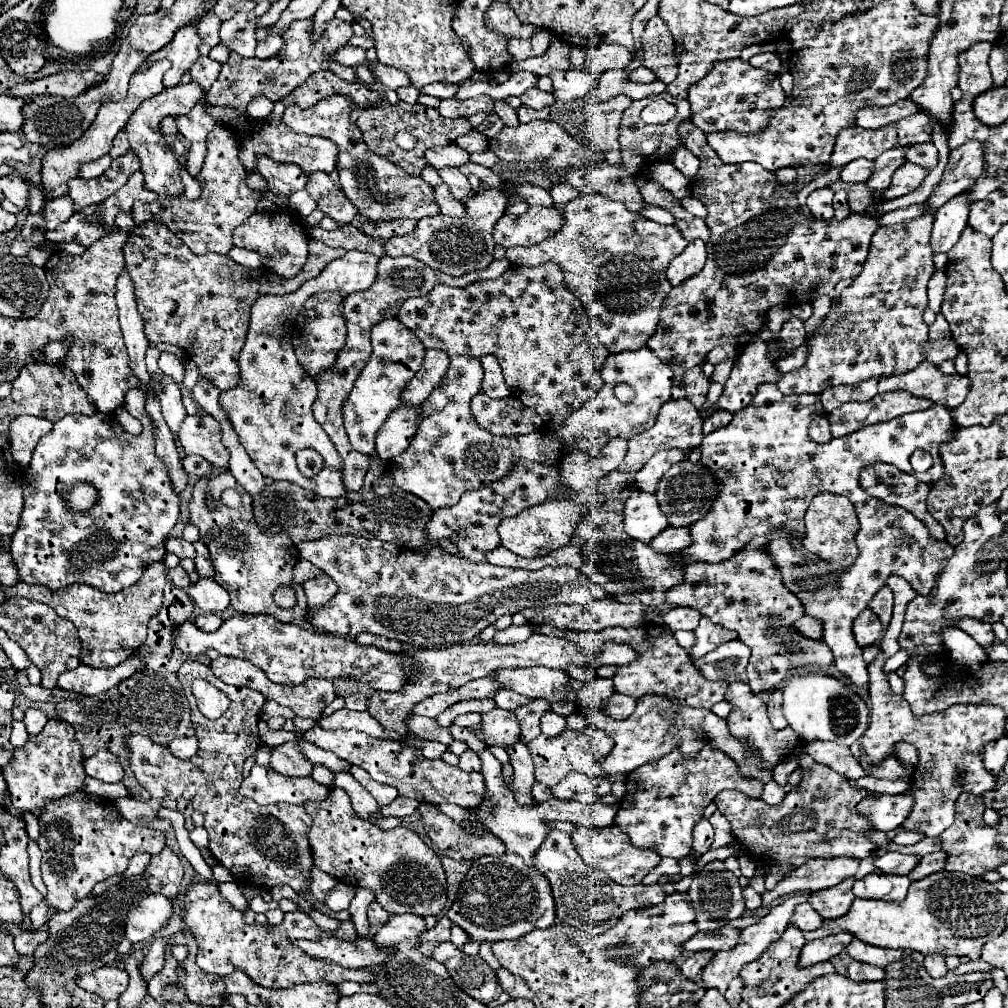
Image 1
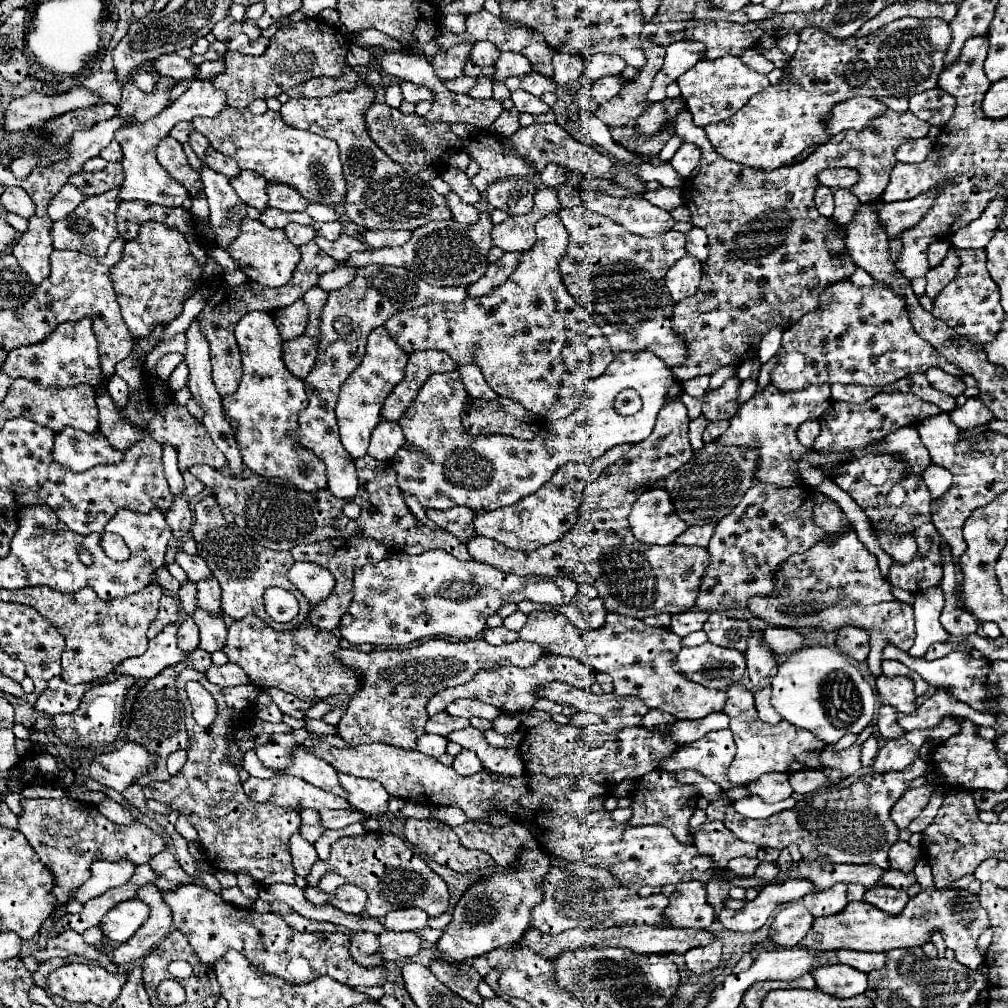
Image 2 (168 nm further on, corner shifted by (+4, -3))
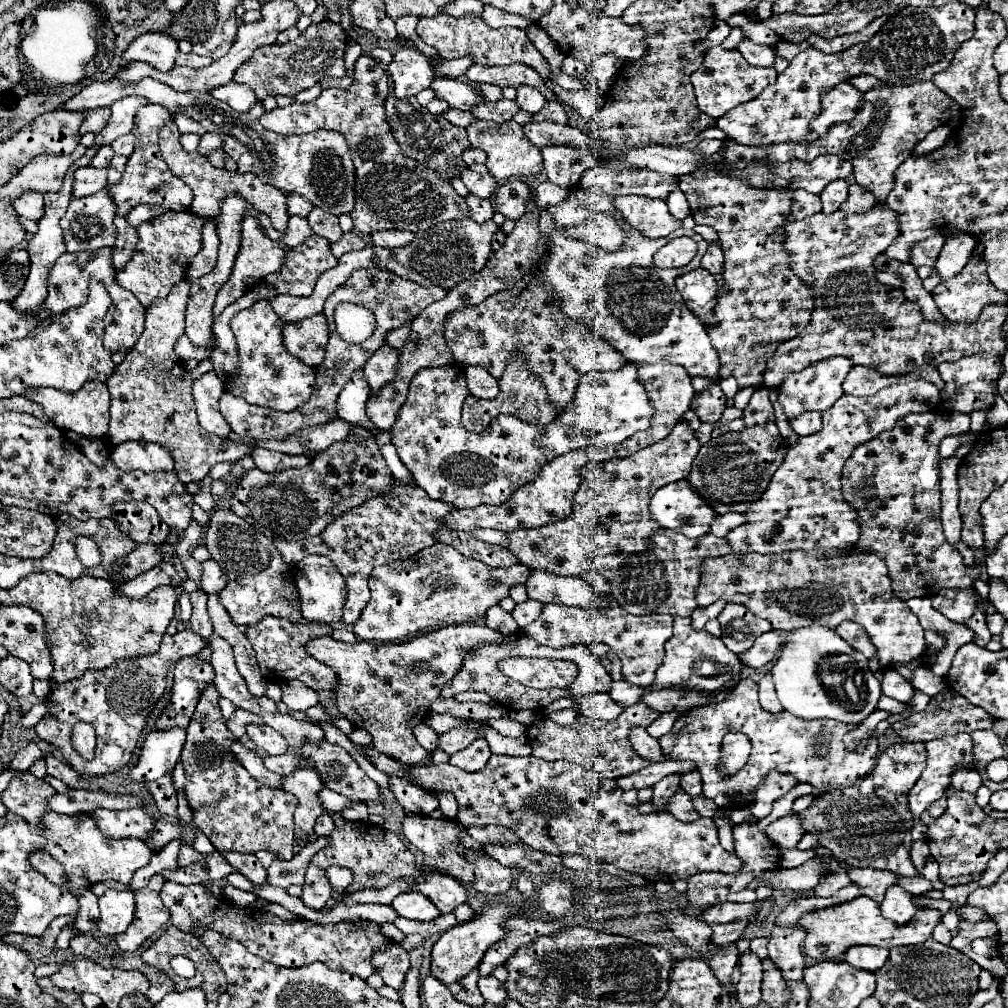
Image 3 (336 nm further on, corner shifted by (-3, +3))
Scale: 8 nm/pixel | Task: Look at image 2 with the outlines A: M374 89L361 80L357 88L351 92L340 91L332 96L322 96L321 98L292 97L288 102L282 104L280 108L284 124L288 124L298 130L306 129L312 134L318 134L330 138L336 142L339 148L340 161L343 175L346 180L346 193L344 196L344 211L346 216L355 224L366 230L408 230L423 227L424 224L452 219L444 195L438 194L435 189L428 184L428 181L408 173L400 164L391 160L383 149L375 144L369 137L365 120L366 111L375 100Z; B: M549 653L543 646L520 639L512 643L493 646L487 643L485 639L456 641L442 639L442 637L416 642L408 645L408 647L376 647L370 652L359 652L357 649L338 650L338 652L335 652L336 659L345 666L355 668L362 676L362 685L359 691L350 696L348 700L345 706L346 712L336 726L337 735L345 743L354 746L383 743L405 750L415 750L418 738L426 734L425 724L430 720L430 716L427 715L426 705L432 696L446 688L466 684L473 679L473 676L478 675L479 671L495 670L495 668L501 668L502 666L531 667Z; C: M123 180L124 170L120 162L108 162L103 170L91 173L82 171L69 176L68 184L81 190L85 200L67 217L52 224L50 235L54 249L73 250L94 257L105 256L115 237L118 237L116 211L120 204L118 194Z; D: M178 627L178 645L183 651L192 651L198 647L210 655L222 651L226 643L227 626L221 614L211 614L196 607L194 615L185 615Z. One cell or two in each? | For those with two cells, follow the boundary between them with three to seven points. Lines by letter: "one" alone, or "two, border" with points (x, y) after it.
A: one
B: one
C: two, border (118, 187), (113, 187), (100, 194), (90, 195), (85, 198)
D: two, border (192, 616), (199, 632), (198, 646)

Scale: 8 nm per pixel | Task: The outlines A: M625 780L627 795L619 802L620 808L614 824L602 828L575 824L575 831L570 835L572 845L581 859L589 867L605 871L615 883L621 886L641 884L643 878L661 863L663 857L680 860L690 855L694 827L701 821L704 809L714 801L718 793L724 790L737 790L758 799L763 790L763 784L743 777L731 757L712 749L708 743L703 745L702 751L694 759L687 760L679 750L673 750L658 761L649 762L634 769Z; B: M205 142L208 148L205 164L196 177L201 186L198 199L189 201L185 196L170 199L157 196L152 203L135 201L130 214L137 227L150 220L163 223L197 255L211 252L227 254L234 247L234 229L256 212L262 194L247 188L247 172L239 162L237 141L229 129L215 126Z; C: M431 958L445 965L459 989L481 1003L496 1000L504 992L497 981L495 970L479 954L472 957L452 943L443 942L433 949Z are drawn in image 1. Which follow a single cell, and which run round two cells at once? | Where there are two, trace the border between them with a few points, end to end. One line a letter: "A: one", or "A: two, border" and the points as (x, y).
A: two, border (614, 824), (634, 844), (654, 848), (661, 858)
B: one
C: one

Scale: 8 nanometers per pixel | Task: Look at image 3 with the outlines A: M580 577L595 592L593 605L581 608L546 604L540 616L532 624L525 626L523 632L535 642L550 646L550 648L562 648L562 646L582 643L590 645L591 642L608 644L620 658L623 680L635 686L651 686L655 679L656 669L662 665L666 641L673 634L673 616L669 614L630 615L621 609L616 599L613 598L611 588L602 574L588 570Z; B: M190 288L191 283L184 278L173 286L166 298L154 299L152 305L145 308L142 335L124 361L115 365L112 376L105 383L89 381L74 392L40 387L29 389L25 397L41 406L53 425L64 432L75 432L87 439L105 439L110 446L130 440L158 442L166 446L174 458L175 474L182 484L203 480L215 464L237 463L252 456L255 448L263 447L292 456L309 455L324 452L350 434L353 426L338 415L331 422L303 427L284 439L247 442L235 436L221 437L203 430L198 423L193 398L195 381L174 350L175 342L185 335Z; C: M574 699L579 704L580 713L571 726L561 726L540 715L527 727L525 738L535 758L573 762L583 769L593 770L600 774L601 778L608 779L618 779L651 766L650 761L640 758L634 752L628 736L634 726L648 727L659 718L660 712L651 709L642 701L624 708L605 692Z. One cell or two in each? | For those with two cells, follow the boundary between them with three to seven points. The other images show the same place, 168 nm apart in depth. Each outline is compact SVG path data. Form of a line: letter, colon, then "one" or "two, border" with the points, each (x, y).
A: one
B: two, border (105, 382), (110, 398), (108, 428), (105, 439)
C: two, border (623, 707), (618, 717), (607, 721), (580, 713)

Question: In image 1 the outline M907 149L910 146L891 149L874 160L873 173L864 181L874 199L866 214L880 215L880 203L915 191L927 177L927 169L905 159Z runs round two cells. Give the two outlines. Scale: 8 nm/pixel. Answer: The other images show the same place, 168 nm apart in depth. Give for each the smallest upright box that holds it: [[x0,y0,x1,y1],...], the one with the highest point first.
[[865,146,910,215],[884,160,928,200]]

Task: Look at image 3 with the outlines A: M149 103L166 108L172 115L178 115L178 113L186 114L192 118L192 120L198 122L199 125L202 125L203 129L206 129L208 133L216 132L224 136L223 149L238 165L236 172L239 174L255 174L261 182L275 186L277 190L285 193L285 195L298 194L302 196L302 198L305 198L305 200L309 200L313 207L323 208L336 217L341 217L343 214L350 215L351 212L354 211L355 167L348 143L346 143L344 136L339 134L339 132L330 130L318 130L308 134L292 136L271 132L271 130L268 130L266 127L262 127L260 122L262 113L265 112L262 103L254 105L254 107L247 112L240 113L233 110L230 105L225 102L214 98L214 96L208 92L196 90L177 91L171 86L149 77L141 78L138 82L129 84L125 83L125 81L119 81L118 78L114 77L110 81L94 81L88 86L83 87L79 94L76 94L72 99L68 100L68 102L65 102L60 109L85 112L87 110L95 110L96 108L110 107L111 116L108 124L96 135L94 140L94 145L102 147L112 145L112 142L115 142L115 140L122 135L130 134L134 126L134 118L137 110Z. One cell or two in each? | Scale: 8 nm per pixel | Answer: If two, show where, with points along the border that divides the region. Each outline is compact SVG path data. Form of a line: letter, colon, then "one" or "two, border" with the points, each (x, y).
A: two, border (149, 102), (140, 95), (130, 94), (114, 101), (108, 106)

